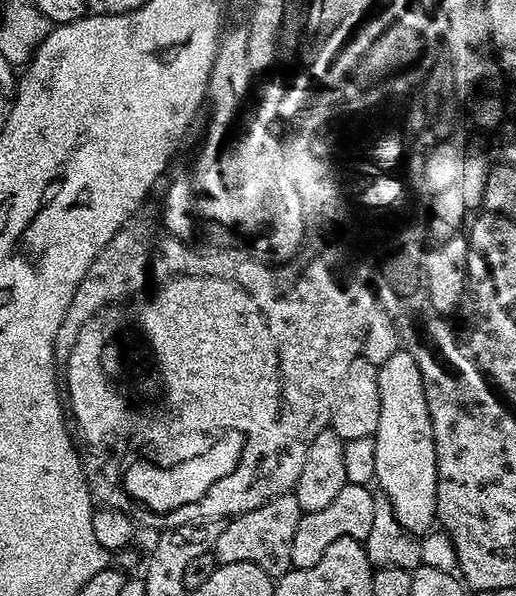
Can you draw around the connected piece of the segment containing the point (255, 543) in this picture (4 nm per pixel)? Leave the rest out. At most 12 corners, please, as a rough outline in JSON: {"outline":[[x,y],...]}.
{"outline":[[279,494],[228,518],[214,547],[222,566],[293,569],[301,513]]}

